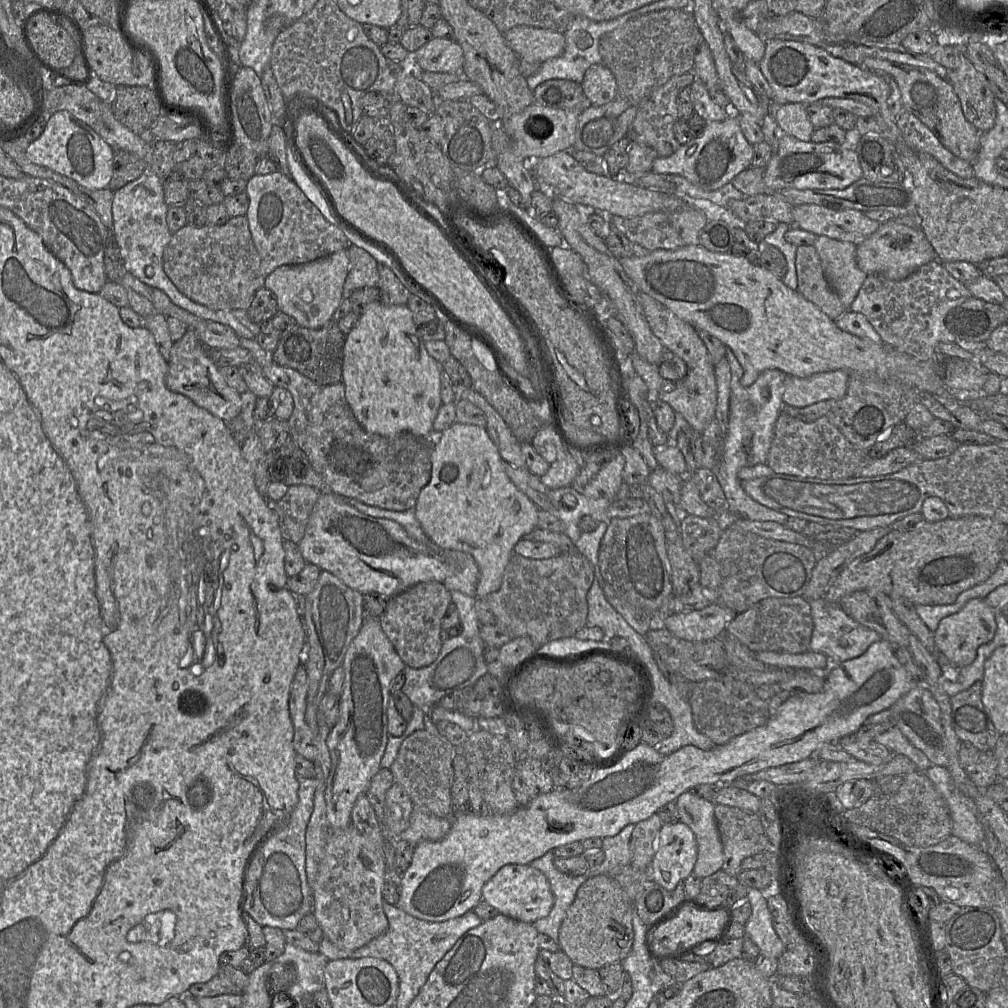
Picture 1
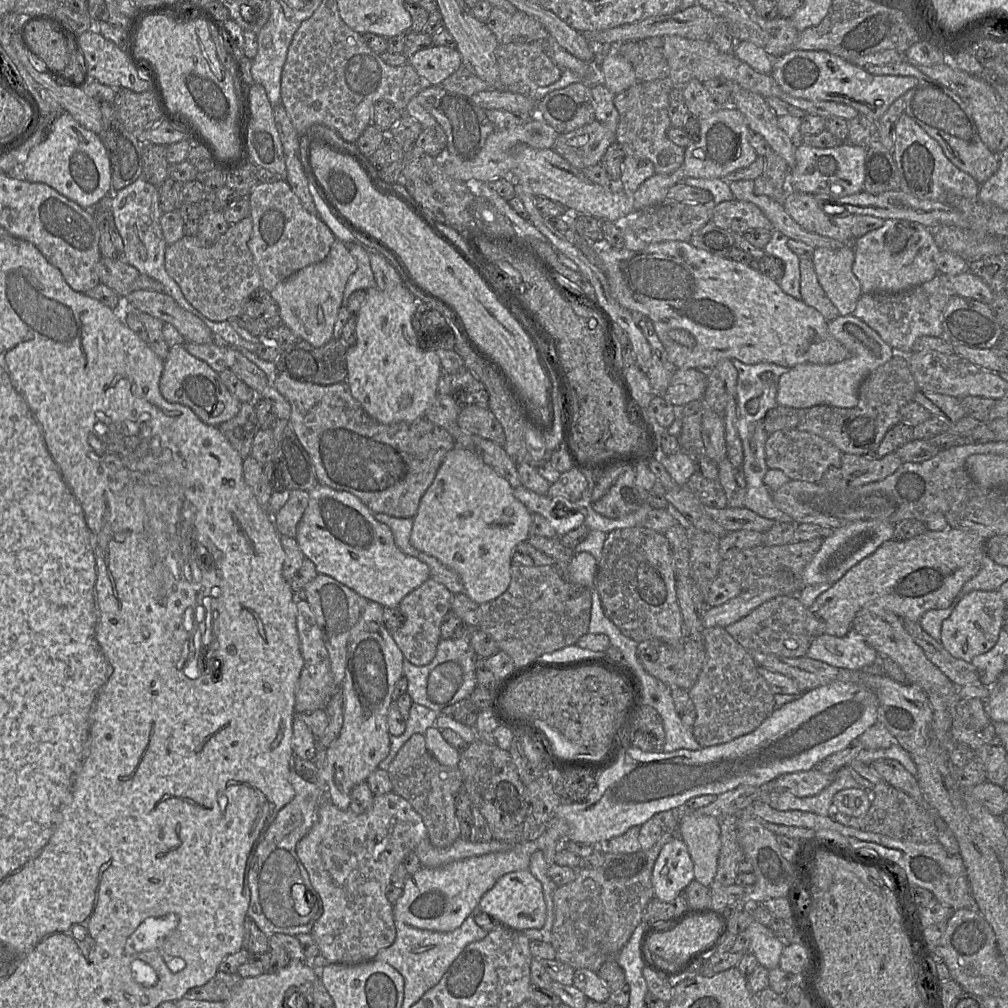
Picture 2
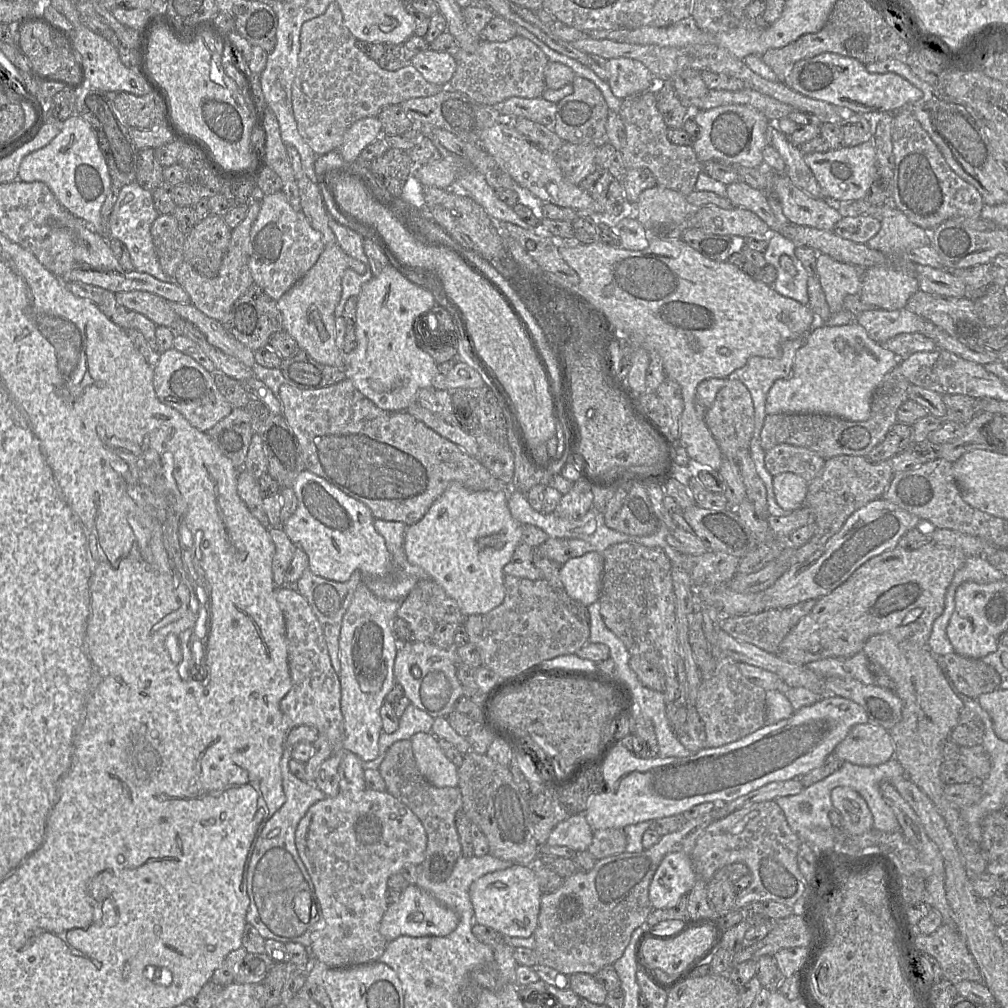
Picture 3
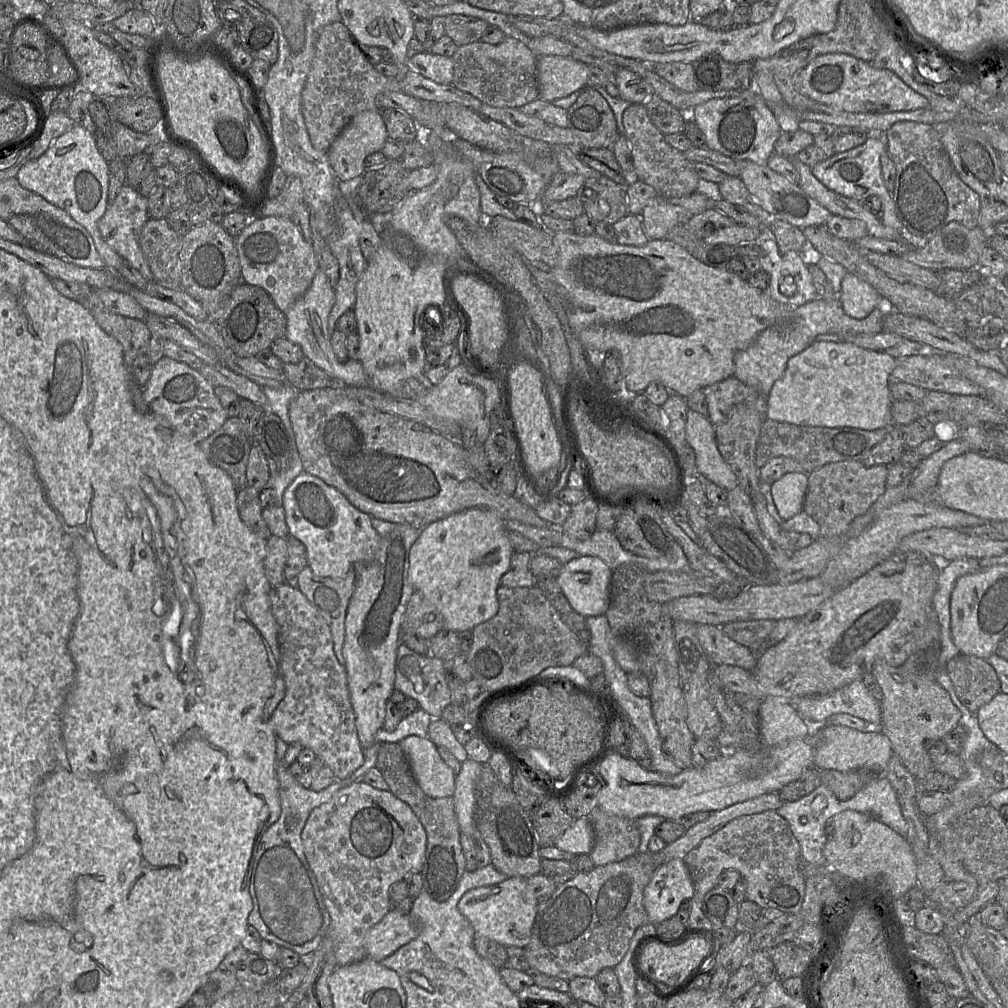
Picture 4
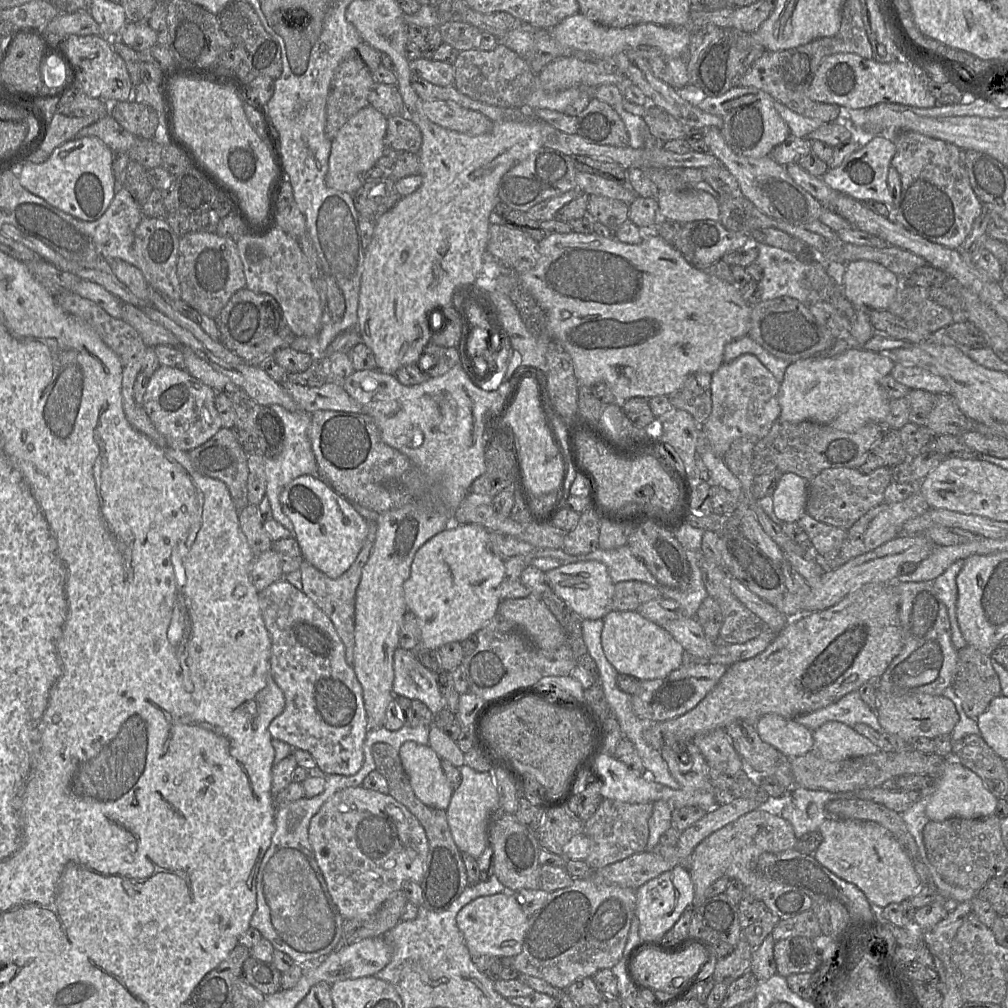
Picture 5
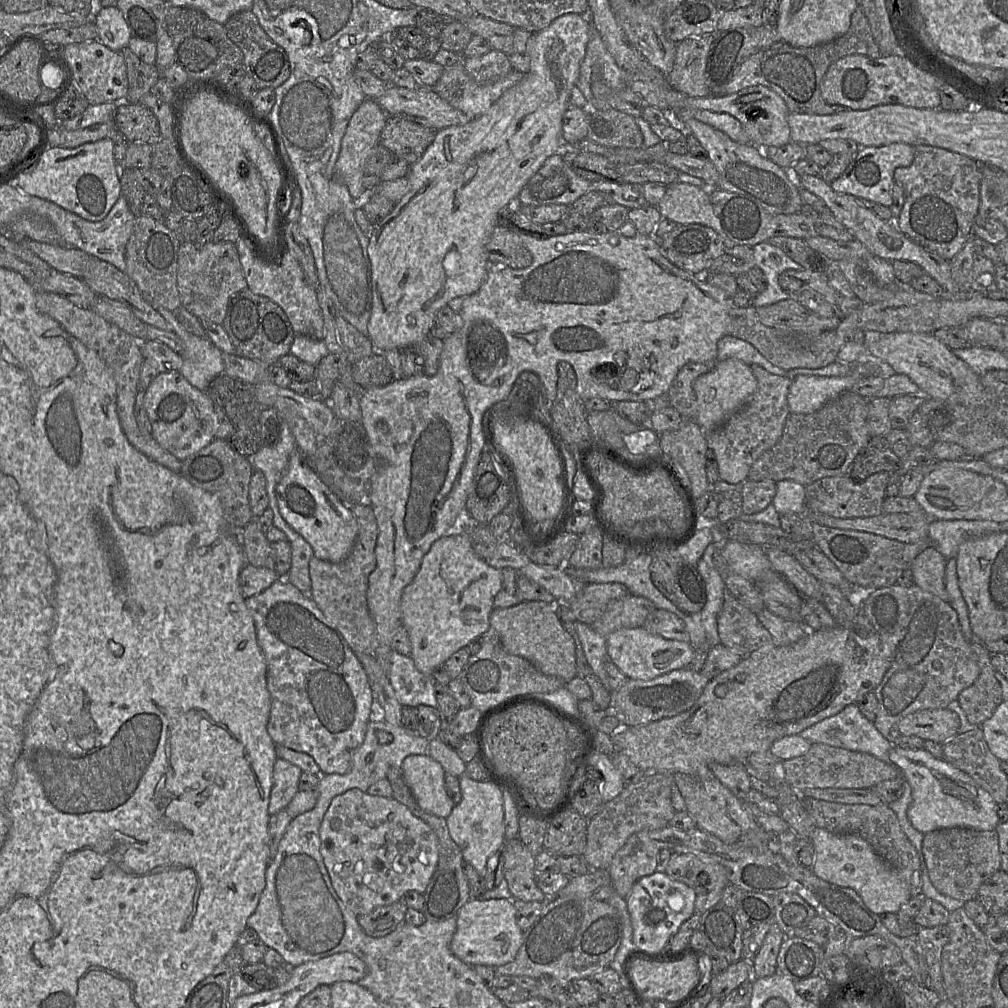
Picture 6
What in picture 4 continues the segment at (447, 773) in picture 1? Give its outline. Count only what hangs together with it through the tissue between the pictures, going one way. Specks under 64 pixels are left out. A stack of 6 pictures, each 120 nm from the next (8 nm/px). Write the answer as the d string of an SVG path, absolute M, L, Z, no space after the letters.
M382 743L378 749L375 767L381 772L389 786L389 791L411 807L424 827L427 845L425 861L421 870L423 890L438 902L446 901L456 890L466 871L453 796L444 798L427 796L414 779L409 762L399 743Z

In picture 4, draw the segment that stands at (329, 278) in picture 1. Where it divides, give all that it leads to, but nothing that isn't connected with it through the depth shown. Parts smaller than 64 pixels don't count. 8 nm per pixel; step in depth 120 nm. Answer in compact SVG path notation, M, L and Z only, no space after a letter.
M318 269L307 291L285 312L287 319L286 337L299 345L305 357L328 373L335 382L354 387L369 387L369 379L362 364L353 359L340 361L332 348L331 335L328 329L328 318L335 304L335 289L325 273Z

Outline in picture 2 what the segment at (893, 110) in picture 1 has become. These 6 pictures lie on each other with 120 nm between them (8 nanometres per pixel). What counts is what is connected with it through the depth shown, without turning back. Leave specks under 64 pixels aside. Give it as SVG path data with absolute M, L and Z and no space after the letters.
M907 61L886 65L869 65L863 68L873 75L912 76L918 79L917 85L895 100L876 123L876 139L886 149L893 150L895 126L901 114L905 112L929 136L939 143L945 155L956 167L972 176L979 185L997 172L999 168L998 155L991 152L980 138L967 99L962 99L941 83L926 76L916 66Z

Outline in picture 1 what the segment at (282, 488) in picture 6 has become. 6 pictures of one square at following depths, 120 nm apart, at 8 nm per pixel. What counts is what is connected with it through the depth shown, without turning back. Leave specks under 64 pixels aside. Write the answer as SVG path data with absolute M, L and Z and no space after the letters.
M321 493L309 517L304 536L298 544L306 561L328 571L361 594L376 593L386 599L424 582L441 582L459 571L455 562L446 562L426 545L411 538L395 521L373 518L361 513L334 493Z

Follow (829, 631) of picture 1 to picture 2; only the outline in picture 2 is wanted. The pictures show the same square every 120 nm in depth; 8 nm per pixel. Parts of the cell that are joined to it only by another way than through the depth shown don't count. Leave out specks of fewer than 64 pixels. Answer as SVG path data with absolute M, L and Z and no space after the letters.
M852 628L843 637L829 634L816 636L806 656L837 668L861 670L874 664L877 652Z

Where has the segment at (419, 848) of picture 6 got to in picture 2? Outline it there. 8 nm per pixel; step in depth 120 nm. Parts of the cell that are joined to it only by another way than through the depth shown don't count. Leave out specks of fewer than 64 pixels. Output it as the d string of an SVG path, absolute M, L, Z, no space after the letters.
M393 791L375 795L371 807L363 814L341 810L331 802L318 808L317 819L297 843L296 853L321 899L321 914L313 925L311 935L320 955L329 964L362 964L374 960L380 950L393 944L396 937L393 905L386 898L386 889L391 884L395 868L427 837L422 817L406 799Z

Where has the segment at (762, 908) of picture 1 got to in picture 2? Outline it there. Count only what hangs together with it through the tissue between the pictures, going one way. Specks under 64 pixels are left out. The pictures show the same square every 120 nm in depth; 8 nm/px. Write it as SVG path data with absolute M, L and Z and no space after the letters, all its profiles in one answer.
M755 920L749 924L747 929L750 938L747 953L754 954L759 965L768 970L778 967L785 943L776 937L769 928Z

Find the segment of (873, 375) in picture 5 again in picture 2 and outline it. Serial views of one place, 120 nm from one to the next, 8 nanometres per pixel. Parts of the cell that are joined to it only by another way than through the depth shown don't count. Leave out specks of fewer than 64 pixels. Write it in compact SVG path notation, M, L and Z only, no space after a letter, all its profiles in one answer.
M839 315L835 320L828 321L828 330L830 334L847 349L848 357L834 364L801 363L789 368L788 372L783 374L778 380L776 395L777 406L795 409L810 408L817 405L854 408L858 404L858 391L863 380L896 354L894 349L884 342L876 331L853 315Z

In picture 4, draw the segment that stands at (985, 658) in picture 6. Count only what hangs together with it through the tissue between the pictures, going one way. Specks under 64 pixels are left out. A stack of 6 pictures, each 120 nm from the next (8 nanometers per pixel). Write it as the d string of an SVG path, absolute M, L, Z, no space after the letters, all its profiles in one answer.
M959 653L947 661L945 669L958 698L973 713L1001 690L995 669L984 658Z

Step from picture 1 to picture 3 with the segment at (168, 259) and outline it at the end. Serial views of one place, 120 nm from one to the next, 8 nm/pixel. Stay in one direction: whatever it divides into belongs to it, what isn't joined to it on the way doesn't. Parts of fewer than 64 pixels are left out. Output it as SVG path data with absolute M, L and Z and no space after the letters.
M253 197L248 203L245 219L231 231L231 238L219 272L214 278L200 275L189 263L183 261L175 273L176 282L189 294L191 303L206 316L219 322L226 322L233 305L239 297L254 284L248 266L248 244L251 227L259 214L260 197Z

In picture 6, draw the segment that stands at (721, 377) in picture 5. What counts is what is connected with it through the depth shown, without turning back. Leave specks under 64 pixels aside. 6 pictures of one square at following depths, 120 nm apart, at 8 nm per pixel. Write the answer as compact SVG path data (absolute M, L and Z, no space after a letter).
M759 365L750 368L757 380L757 389L748 402L724 424L706 433L709 450L718 464L720 480L729 484L745 482L753 463L781 438L790 414L787 395L792 380L773 375Z

